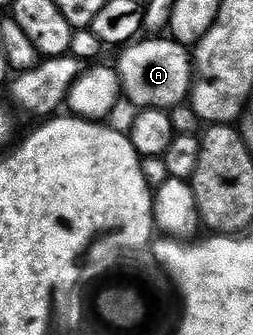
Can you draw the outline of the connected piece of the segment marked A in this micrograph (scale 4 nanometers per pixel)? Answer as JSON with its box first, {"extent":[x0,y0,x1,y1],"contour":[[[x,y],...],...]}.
{"extent":[119,37,194,111],"contour":[[[144,37],[139,41],[127,44],[119,52],[119,55],[120,90],[125,100],[127,101],[128,99],[134,105],[133,108],[139,110],[158,108],[160,110],[171,111],[173,108],[185,104],[189,100],[194,82],[194,59],[185,44],[177,43],[171,37]]]}

